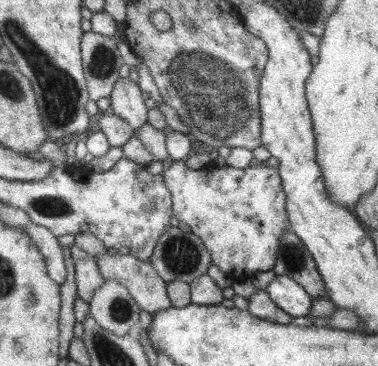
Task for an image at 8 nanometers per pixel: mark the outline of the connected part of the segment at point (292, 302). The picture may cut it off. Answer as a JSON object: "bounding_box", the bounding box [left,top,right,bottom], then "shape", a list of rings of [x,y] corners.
{"bounding_box":[265,275,313,316],"shape":[[[276,275],[265,291],[274,304],[290,316],[308,316],[313,298],[293,278]]]}

